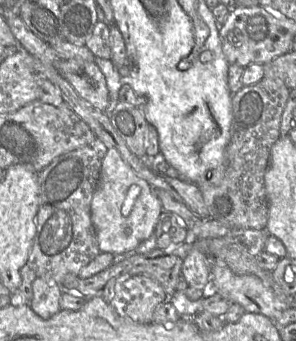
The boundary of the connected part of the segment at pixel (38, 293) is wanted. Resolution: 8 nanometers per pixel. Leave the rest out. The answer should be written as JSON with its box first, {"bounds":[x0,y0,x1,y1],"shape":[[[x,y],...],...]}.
{"bounds":[31,277,63,320],"shape":[[[36,277],[32,282],[33,297],[31,309],[42,319],[47,320],[61,310],[60,298],[63,289],[55,282]]]}

